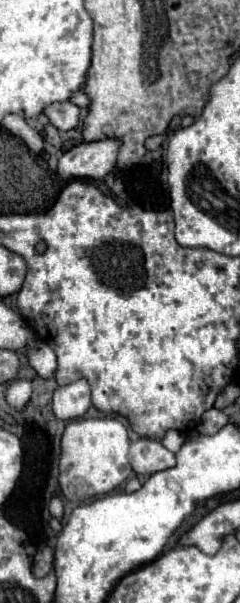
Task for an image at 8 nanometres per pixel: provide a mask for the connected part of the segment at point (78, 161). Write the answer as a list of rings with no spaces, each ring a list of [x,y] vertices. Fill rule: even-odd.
[[[114,138],[78,144],[58,160],[58,176],[62,180],[100,180],[112,172],[118,158],[118,146],[120,142]]]

